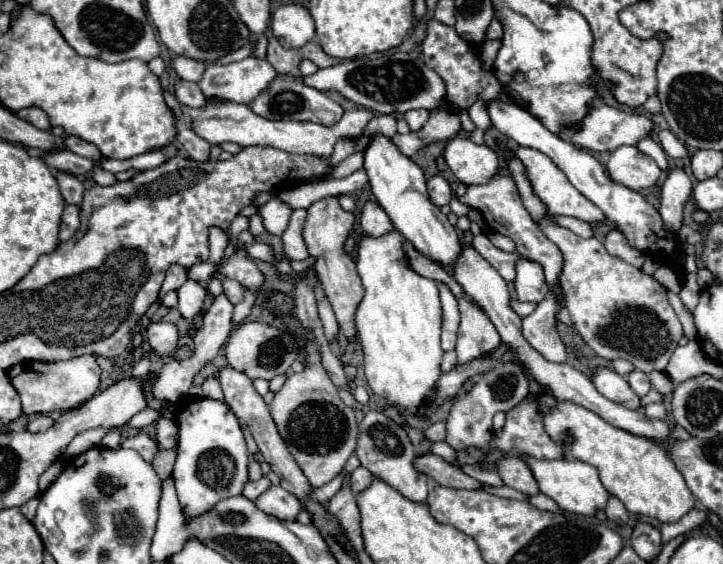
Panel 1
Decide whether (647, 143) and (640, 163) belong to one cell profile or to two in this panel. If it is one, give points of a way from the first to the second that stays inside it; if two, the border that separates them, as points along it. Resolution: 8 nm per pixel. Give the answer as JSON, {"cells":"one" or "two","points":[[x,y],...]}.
{"cells":"two","points":[[636,146],[640,152],[653,158],[663,173]]}

